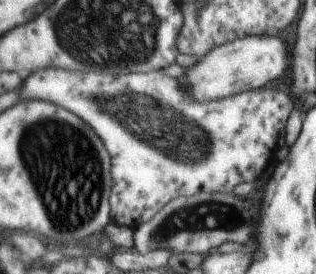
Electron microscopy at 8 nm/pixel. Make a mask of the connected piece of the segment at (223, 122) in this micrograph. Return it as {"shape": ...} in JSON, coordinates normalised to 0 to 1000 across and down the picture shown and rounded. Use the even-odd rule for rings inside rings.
{"shape":[[[165,245],[89,266],[73,296],[63,369],[139,365],[222,401],[329,515],[354,573],[351,799],[367,821],[399,821],[418,839],[468,807],[541,726],[563,719],[563,704],[722,704],[759,668],[804,668],[835,631],[835,609],[867,599],[854,584],[867,566],[861,551],[873,544],[880,493],[892,493],[892,471],[905,464],[905,442],[930,398],[911,339],[861,318],[759,339],[703,369],[620,372],[585,339],[573,288],[532,281],[503,259],[358,277],[326,263],[256,263]]]}

